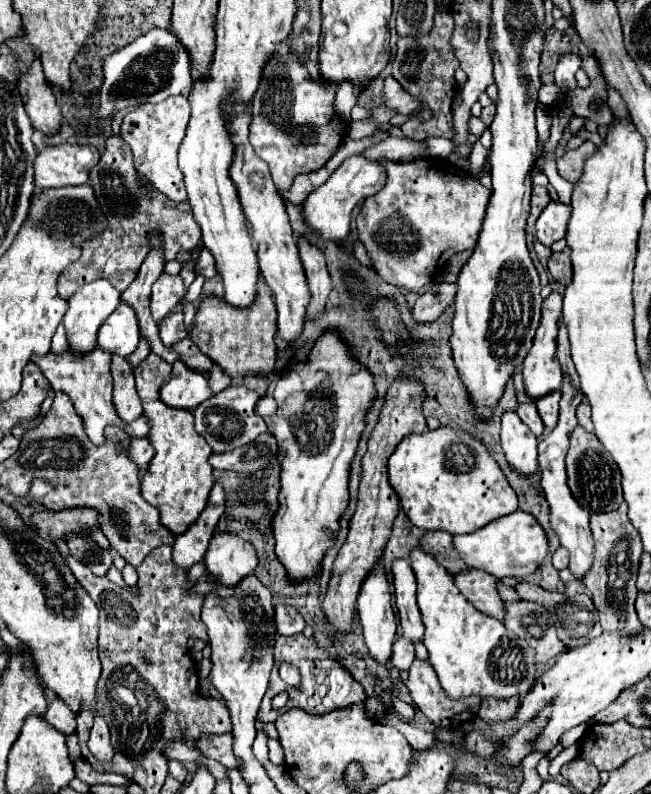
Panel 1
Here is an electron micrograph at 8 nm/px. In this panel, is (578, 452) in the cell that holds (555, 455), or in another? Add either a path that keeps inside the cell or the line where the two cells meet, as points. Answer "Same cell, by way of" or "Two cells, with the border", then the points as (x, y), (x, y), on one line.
Two cells, with the border (578, 426), (570, 436), (570, 447), (566, 456), (567, 485), (575, 501), (590, 514)

